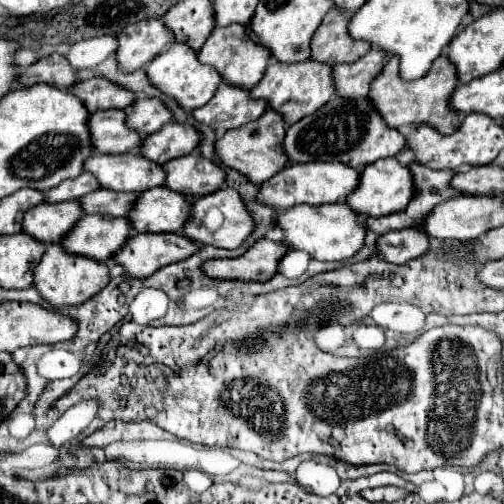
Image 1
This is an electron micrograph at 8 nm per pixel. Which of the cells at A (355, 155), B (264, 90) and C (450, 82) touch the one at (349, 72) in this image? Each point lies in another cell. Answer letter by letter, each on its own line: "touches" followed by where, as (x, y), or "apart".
A: touches (350, 97)
B: touches (334, 80)
C: touches (377, 74)

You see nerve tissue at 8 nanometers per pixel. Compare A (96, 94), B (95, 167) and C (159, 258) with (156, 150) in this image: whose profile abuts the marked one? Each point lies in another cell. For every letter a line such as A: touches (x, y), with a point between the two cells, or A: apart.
A: apart
B: touches (150, 159)
C: apart

